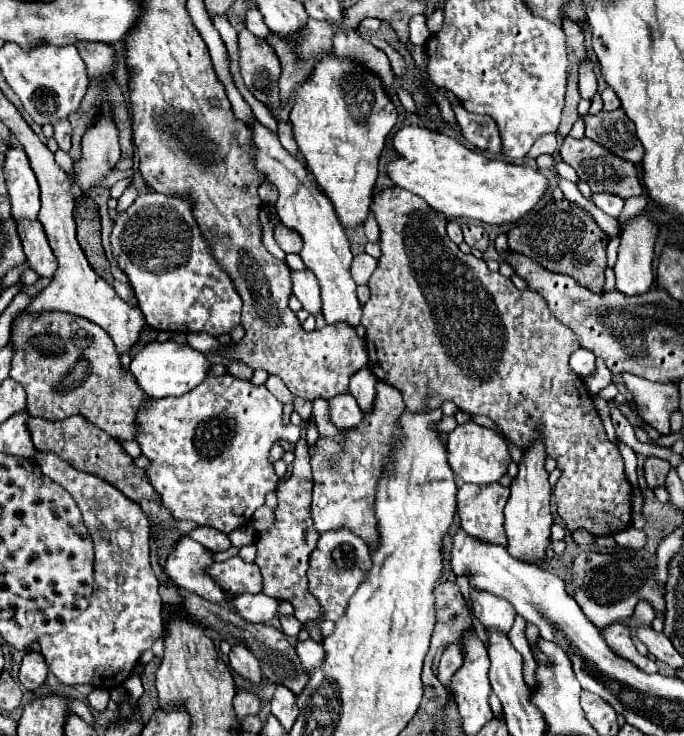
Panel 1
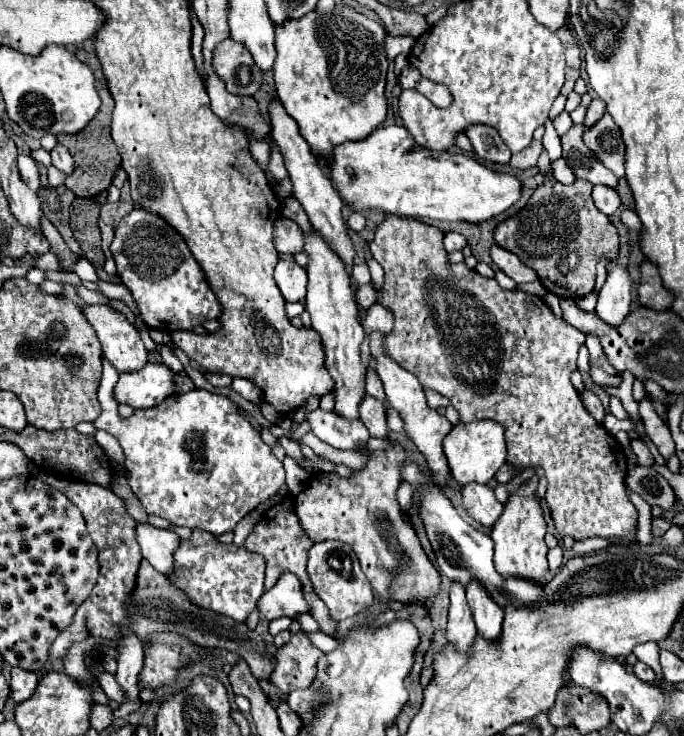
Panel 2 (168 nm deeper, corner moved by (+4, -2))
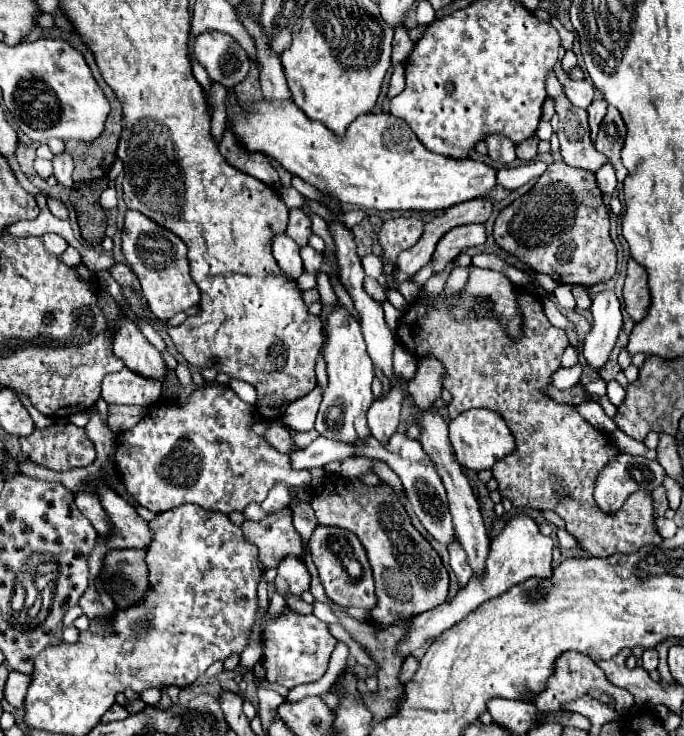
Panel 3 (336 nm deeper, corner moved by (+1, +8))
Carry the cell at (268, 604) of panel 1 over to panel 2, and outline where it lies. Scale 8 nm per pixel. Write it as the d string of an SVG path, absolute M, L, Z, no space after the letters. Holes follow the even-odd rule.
M290 572L282 574L282 578L276 582L276 586L266 590L260 596L256 610L258 610L260 620L268 620L268 622L282 618L282 616L294 618L302 612L308 612L308 604L302 596L300 580Z

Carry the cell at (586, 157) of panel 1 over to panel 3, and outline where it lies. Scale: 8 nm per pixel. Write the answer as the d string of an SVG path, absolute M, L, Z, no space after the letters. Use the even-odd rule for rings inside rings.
M557 96L555 114L559 116L557 136L561 142L563 162L575 168L597 172L597 168L607 162L607 156L597 152L591 144L587 112L569 104L567 96Z

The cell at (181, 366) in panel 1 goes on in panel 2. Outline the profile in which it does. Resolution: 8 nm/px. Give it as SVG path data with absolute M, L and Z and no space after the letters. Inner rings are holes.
M148 362L142 370L138 372L124 372L120 374L120 380L114 388L114 396L118 402L130 404L132 408L148 408L160 404L164 398L172 396L176 392L176 382L174 382L174 370L166 366L164 362Z

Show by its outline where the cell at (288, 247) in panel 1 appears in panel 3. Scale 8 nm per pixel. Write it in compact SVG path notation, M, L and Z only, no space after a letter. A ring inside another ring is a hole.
M289 210L289 224L287 224L287 234L299 244L307 246L309 236L311 236L311 220L303 210Z

